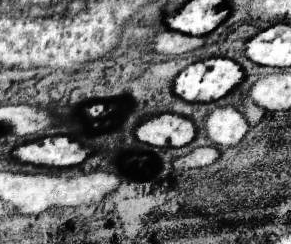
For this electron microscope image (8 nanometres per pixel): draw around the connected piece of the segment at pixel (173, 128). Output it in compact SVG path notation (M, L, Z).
M160 114L148 116L148 120L140 120L136 124L134 136L150 146L184 146L196 134L192 120L178 114Z

